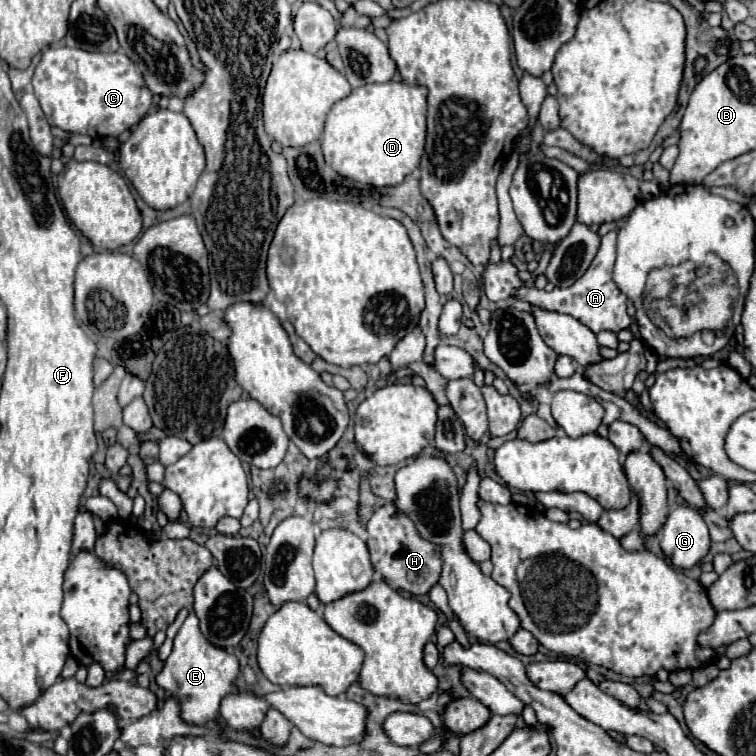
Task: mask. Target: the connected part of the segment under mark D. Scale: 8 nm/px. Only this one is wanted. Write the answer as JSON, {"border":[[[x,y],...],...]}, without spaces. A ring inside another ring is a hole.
{"border":[[[369,83],[337,101],[325,121],[323,155],[339,175],[363,185],[399,185],[419,167],[425,147],[427,89],[407,83]]]}

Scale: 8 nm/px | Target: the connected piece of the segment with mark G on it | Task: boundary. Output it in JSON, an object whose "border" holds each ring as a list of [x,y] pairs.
{"border":[[[689,505],[675,507],[661,529],[661,549],[671,563],[689,569],[709,553],[709,547],[709,529],[699,511]]]}

